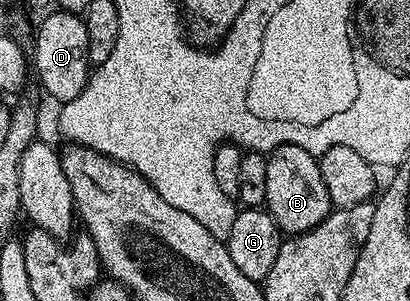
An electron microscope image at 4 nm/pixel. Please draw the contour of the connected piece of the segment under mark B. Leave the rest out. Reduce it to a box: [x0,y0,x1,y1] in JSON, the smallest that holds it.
[264,144,333,236]

